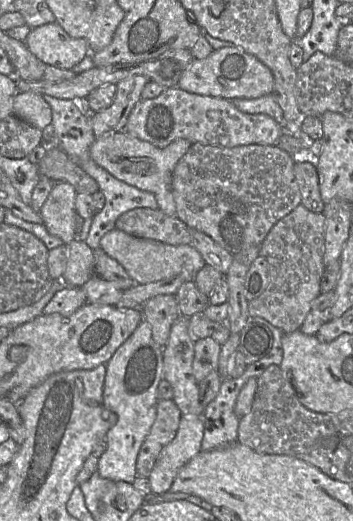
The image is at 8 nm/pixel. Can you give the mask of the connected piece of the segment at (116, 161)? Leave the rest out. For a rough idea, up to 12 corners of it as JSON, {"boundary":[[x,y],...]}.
{"boundary":[[109,131],[90,156],[174,216],[172,173],[191,142],[164,148]]}

